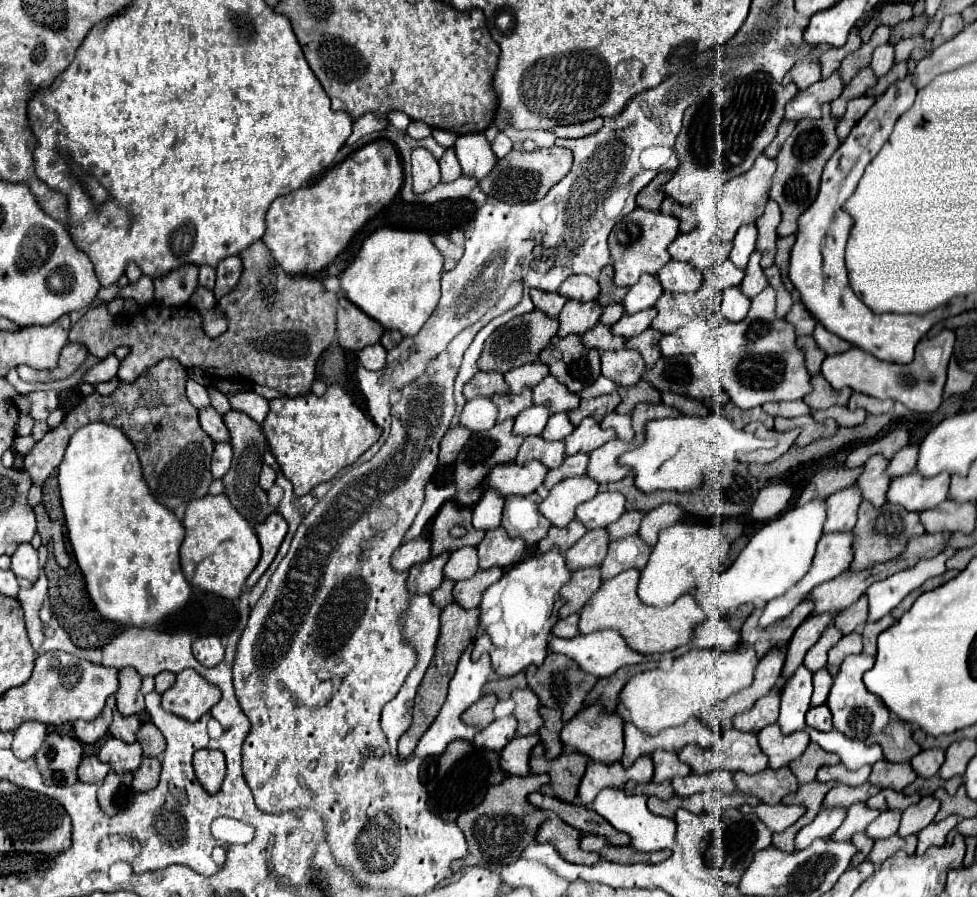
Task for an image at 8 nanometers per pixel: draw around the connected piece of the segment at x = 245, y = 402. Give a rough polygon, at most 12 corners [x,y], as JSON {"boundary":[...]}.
{"boundary":[[255,391],[229,395],[233,409],[263,425],[269,401]]}

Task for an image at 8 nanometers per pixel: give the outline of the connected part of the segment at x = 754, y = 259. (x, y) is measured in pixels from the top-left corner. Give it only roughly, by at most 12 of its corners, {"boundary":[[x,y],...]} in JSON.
{"boundary":[[753,251],[741,281],[747,297],[759,295],[769,283],[759,265],[761,253]]}

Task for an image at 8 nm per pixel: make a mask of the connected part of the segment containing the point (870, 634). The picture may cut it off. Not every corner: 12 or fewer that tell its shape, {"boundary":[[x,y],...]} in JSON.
{"boundary":[[885,615],[863,629],[863,653],[875,657],[877,637],[895,619]]}

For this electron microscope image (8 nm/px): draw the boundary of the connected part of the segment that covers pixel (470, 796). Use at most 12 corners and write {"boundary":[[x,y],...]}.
{"boundary":[[451,741],[421,775],[445,821],[477,807],[509,773],[499,751]]}

